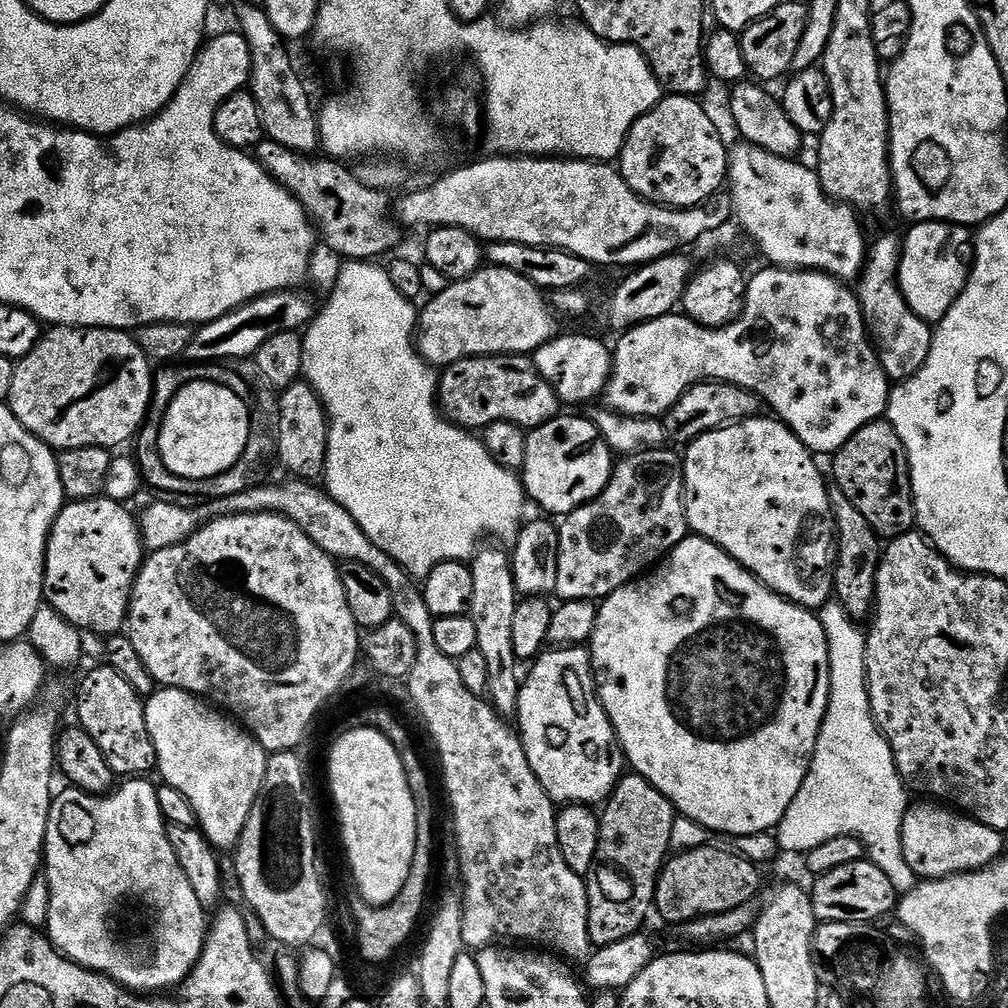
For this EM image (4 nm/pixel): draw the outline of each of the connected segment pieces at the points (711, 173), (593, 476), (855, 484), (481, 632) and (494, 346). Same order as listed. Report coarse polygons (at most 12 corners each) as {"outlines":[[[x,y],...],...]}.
{"outlines":[[[668,94],[628,131],[618,171],[643,200],[692,208],[729,149],[699,99]],[[587,415],[528,432],[527,499],[563,518],[602,490],[614,453]],[[887,419],[835,453],[835,487],[877,537],[917,527],[908,451]],[[509,553],[471,561],[468,615],[488,666],[488,696],[515,717],[520,673],[511,629],[518,603]],[[481,267],[435,293],[417,351],[438,368],[532,354],[558,332],[549,297]]]}

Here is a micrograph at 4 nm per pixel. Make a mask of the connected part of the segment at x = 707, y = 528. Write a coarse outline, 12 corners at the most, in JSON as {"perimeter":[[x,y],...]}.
{"perimeter":[[779,419],[687,445],[684,513],[772,592],[833,599],[836,519]]}

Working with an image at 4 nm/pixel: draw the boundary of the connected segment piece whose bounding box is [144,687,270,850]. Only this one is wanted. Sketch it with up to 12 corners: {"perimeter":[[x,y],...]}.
{"perimeter":[[191,692],[144,713],[163,783],[235,849],[269,753]]}

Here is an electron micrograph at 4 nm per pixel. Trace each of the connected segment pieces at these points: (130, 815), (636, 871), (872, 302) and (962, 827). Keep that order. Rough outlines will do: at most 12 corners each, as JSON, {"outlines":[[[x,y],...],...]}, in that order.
{"outlines":[[[157,785],[55,793],[46,935],[137,994],[210,920]],[[624,774],[599,813],[588,929],[605,948],[654,908],[678,813]],[[869,245],[856,286],[869,337],[894,382],[929,357],[933,329],[896,283],[903,248]],[[936,802],[913,803],[902,850],[924,880],[1001,859],[1005,837]]]}

